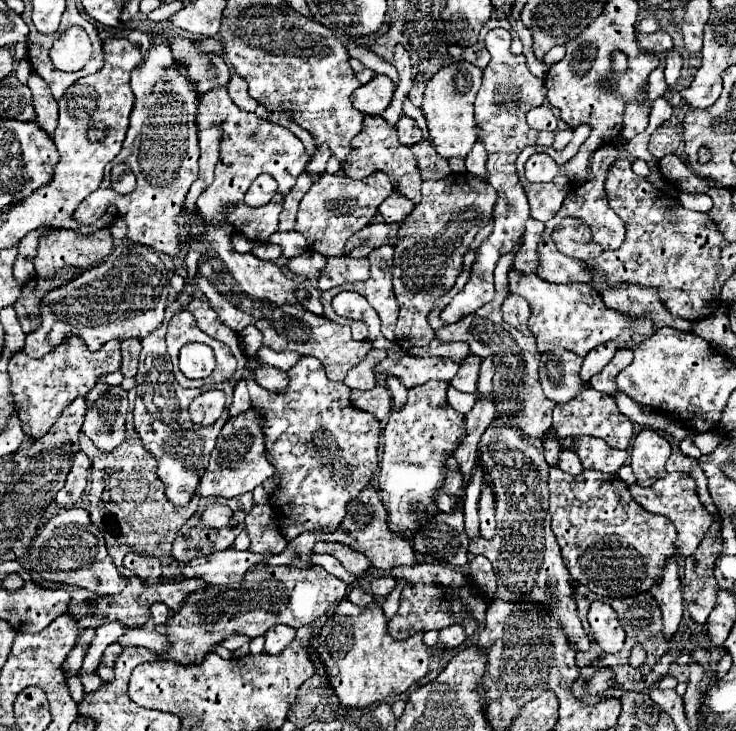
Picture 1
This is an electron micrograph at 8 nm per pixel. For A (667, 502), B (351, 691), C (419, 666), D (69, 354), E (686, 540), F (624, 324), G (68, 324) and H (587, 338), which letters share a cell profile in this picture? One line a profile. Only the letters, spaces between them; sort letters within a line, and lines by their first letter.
A E
B C
D
F H
G

